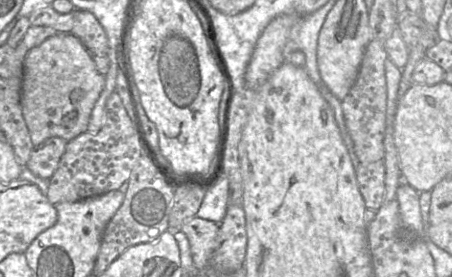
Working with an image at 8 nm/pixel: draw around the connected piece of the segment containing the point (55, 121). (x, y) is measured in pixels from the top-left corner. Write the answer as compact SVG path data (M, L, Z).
M60 33L31 49L24 61L20 104L34 146L51 137L60 137L70 142L88 131L92 110L104 87L105 76L99 73L93 56L78 37Z

